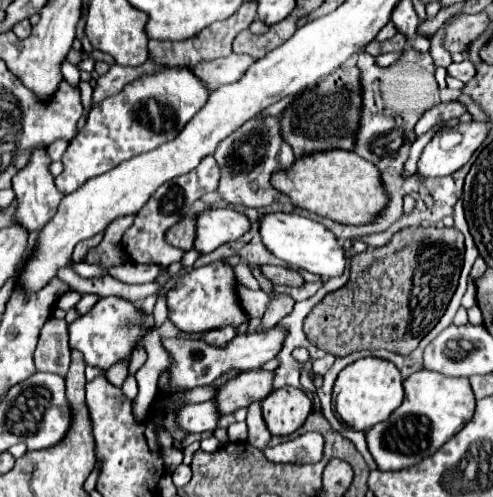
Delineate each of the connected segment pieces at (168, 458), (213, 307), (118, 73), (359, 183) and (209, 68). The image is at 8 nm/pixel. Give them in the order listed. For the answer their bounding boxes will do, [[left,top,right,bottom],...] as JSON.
[[162,447,183,471],[166,264,244,332],[92,62,162,104],[272,150,388,224],[190,54,256,90]]

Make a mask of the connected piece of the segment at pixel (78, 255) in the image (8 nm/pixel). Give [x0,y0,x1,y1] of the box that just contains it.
[72,234,102,262]

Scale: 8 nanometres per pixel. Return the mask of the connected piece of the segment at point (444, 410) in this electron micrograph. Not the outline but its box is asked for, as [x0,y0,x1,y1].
[366,370,476,470]

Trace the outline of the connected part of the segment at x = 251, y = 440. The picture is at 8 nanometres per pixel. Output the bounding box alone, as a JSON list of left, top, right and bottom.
[246,402,270,450]

